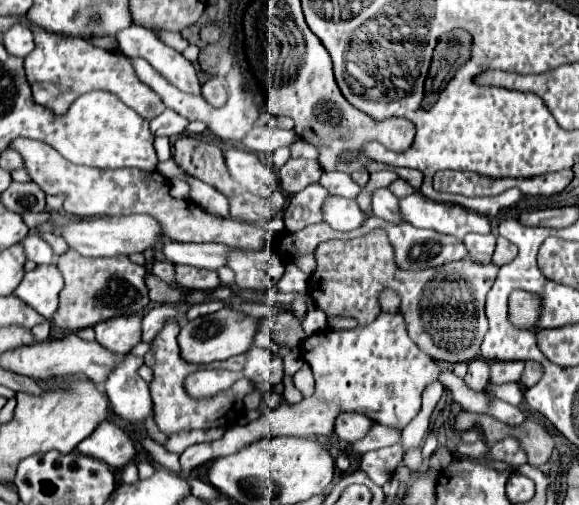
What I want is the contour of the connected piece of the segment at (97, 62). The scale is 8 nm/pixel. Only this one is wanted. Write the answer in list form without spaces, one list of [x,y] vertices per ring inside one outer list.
[[[31,22],[27,24],[35,34],[37,46],[23,60],[23,68],[33,92],[33,100],[37,104],[53,110],[55,114],[65,114],[77,96],[91,90],[105,90],[115,94],[125,106],[133,108],[145,120],[151,120],[165,110],[161,98],[135,76],[131,62],[123,54],[97,48],[83,38],[63,38],[57,34],[49,34],[41,26],[35,26]]]

